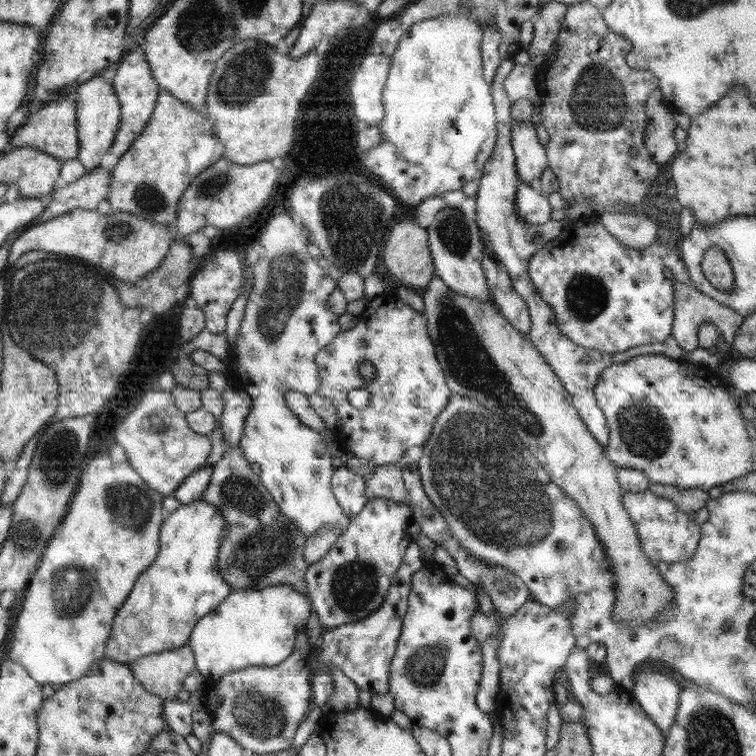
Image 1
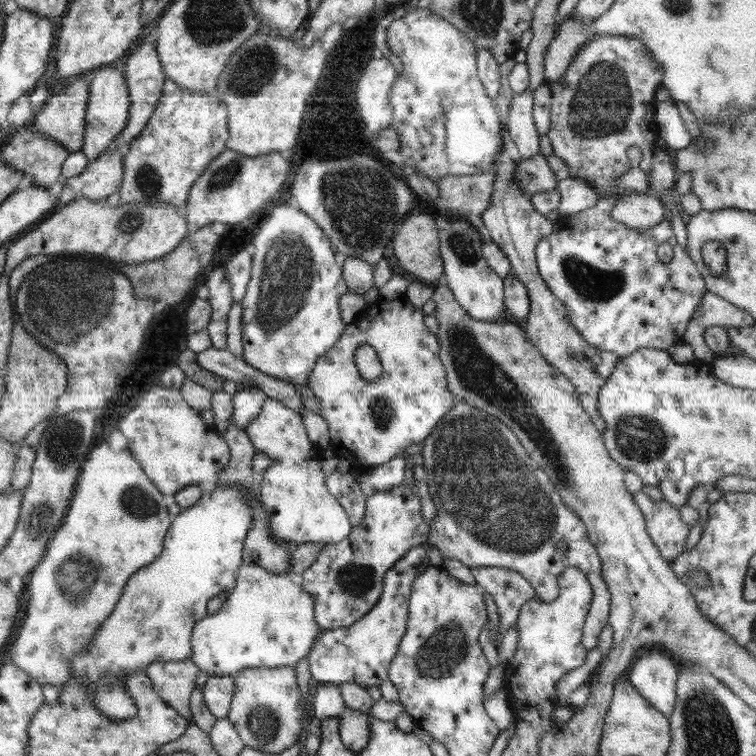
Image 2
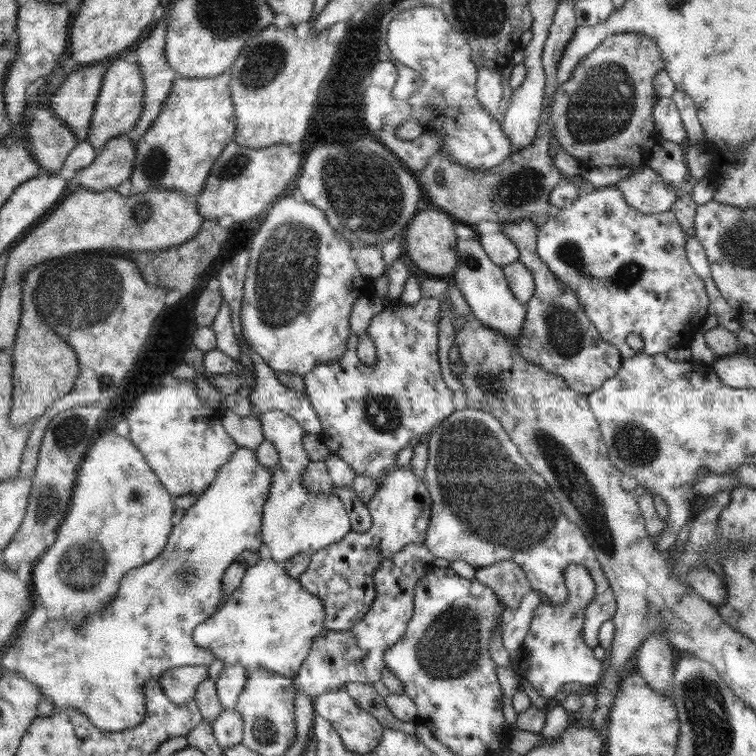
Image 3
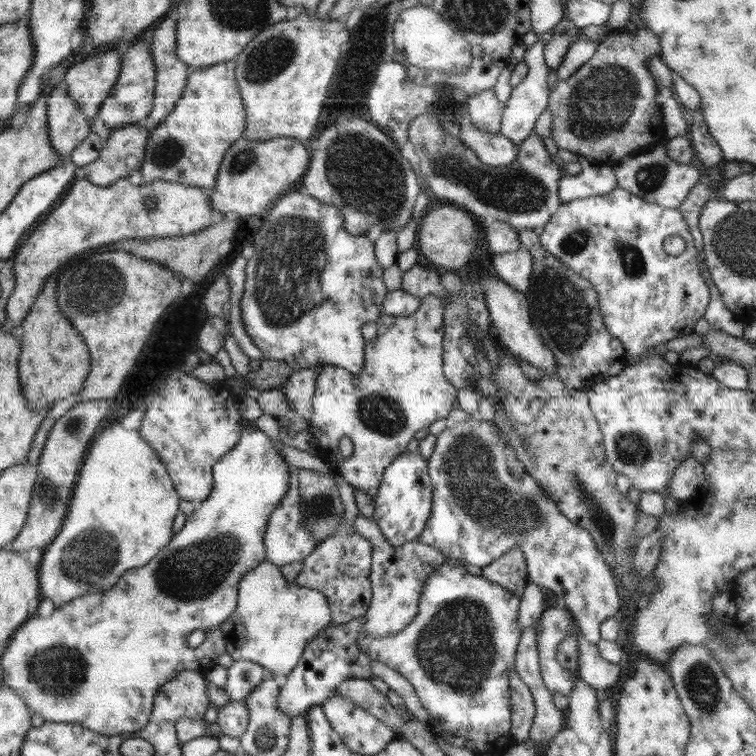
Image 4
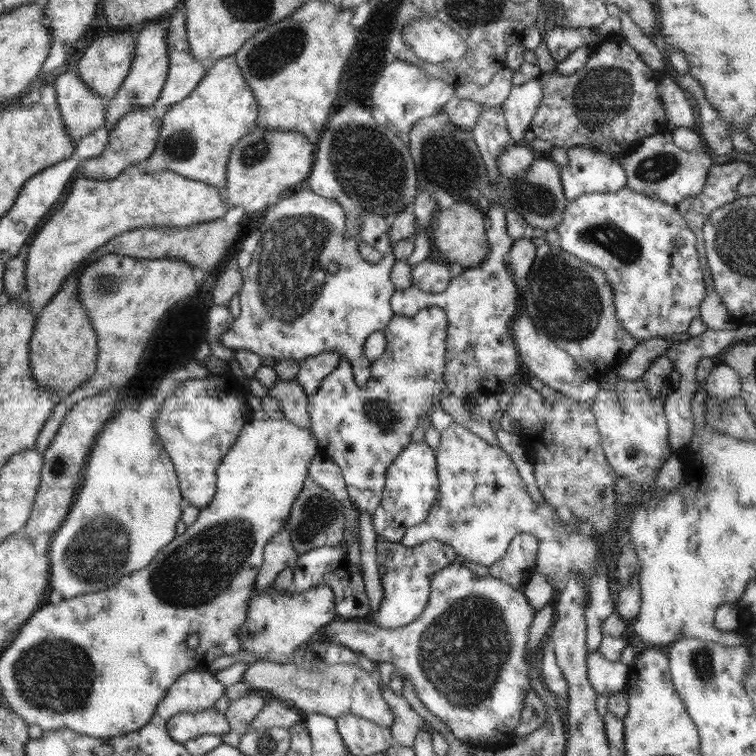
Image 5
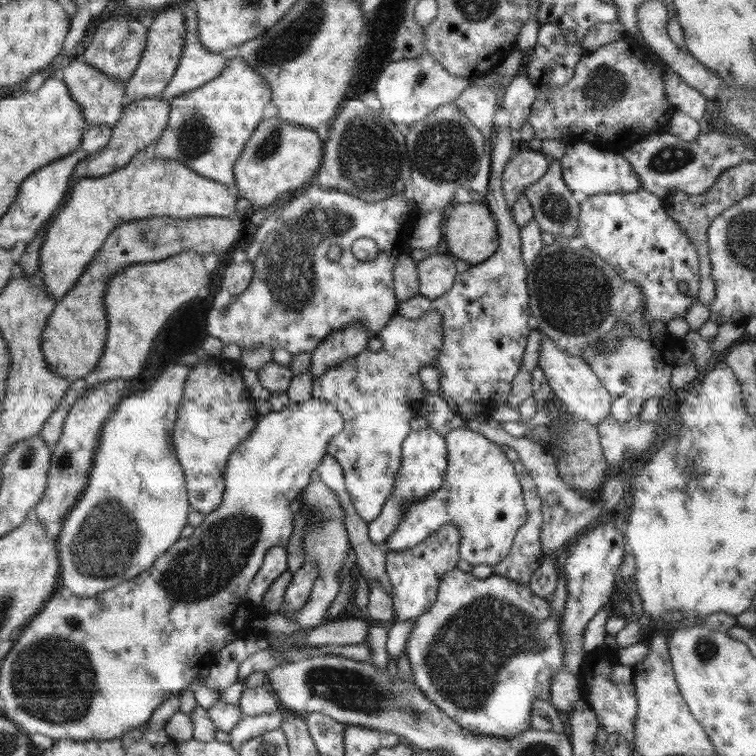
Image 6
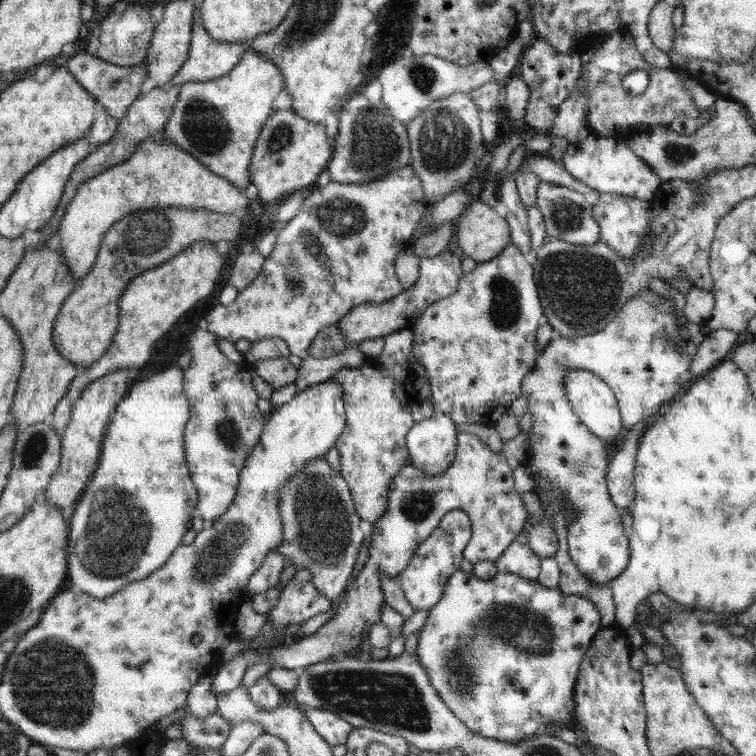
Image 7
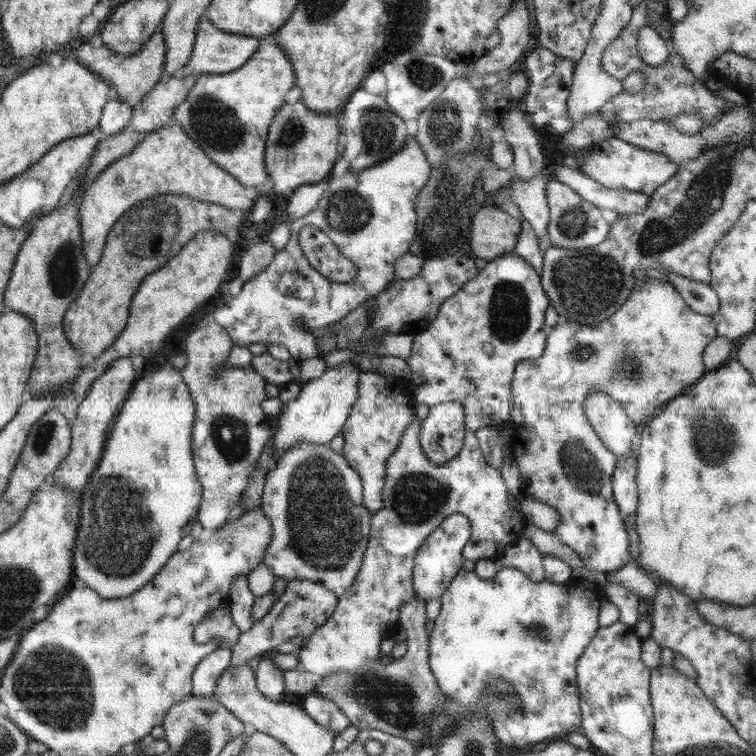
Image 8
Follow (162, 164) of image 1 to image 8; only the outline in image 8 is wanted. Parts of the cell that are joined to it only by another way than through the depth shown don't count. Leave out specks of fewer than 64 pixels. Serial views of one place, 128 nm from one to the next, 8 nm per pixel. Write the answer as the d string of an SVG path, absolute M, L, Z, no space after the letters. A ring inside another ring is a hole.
M261 35L258 41L258 50L242 67L227 73L196 77L196 84L173 114L173 120L184 127L207 156L247 190L271 180L264 154L268 128L277 110L285 103L284 96L296 84L294 67L274 35Z

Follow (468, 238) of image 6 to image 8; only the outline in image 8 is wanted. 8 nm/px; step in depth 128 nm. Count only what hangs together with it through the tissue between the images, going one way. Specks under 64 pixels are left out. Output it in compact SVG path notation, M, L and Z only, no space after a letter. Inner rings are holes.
M488 201L482 207L474 208L469 247L478 258L483 258L487 261L494 260L498 256L513 253L522 230L521 220L513 218L513 216L503 211L502 208L493 206Z

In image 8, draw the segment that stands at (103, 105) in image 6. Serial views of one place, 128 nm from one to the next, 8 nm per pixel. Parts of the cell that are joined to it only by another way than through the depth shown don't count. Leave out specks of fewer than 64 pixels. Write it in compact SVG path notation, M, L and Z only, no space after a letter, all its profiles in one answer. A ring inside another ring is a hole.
M156 30L150 36L150 39L132 55L120 55L104 43L98 44L98 46L94 46L92 43L84 43L76 49L76 53L72 56L78 59L80 63L84 63L86 67L90 67L92 71L96 71L100 77L104 77L110 83L110 86L118 91L118 99L134 106L144 98L145 94L152 90L156 83L163 79L162 72L164 72L166 54L167 44L164 40L164 33Z

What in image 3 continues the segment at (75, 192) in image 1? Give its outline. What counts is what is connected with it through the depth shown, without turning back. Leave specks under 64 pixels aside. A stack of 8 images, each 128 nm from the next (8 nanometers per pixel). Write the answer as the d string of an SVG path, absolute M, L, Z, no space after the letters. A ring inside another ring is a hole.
M126 133L110 139L89 166L79 169L74 180L70 180L64 198L84 186L93 192L114 190L130 179L136 159L136 142Z

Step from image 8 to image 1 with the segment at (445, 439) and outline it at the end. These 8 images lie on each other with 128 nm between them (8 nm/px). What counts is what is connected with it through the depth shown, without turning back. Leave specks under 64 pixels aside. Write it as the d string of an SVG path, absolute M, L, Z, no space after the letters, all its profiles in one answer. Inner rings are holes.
M371 497L350 519L346 528L322 560L308 565L306 590L309 601L325 628L366 619L386 600L392 576L398 570L410 542L416 542L420 525L406 503Z

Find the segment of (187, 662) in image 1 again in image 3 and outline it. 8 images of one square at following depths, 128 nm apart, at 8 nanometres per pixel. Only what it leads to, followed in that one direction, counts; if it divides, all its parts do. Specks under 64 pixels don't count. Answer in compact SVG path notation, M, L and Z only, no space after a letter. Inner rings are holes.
M184 666L164 672L159 684L176 705L181 706L196 694L198 685L208 679L206 666Z

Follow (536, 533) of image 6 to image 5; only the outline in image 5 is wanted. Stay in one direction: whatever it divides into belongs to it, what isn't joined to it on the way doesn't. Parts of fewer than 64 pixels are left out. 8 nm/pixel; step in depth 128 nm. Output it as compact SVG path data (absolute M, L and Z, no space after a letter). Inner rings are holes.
M501 428L498 429L498 432L495 434L500 442L501 449L510 455L512 462L516 465L520 477L524 480L524 484L526 484L530 498L532 498L536 504L545 502L544 495L538 488L533 474L532 462L526 454L525 446L520 436L504 432ZM524 533L516 535L506 554L489 566L488 576L502 579L512 588L522 589L537 568L538 537Z

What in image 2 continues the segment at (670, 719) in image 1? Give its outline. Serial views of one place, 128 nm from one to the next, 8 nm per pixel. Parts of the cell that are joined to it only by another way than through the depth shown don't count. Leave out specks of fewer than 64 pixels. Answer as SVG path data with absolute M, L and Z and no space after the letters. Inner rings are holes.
M655 647L639 653L626 675L638 693L669 718L676 701L679 672L680 663Z

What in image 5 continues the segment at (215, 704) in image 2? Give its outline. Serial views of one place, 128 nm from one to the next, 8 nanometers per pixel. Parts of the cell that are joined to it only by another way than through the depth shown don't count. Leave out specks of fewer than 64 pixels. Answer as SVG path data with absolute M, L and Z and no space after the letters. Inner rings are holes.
M264 660L249 663L245 682L250 690L268 690L276 699L290 704L296 711L307 714L322 714L338 719L343 715L353 715L368 720L382 728L392 728L394 714L384 701L376 678L366 672L360 664L327 664L317 660L317 664L275 664Z

